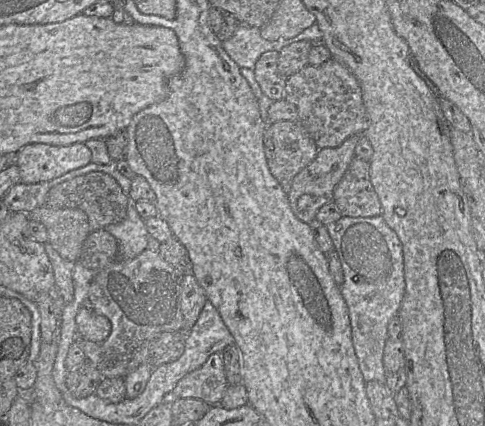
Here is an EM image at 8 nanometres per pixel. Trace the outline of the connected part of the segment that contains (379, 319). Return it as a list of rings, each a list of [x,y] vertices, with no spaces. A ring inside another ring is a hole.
[[[381,215],[342,216],[337,221],[326,225],[326,228],[342,267],[344,281],[339,290],[348,307],[352,343],[360,371],[366,383],[370,381],[385,383],[387,373],[383,364],[383,353],[388,339],[388,325],[391,318],[398,314],[405,292],[402,244]]]

